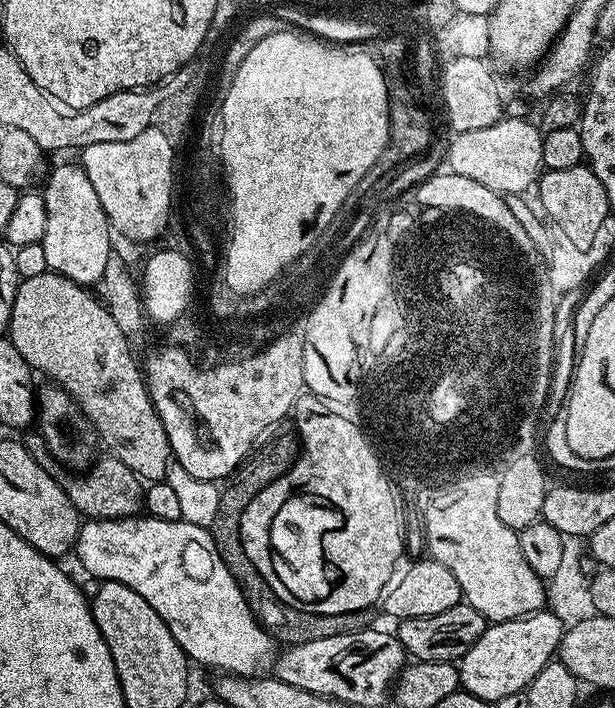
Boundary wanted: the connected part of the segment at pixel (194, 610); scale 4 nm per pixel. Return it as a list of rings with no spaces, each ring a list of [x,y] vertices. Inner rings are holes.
[[[147,514],[113,520],[85,519],[76,535],[74,556],[75,552],[81,566],[90,575],[97,576],[97,581],[122,582],[130,586],[134,594],[142,594],[142,598],[146,598],[146,602],[150,602],[150,606],[154,606],[156,613],[168,623],[170,634],[174,634],[189,661],[196,663],[197,660],[208,668],[221,668],[224,674],[248,676],[255,673],[252,671],[267,654],[270,637],[254,619],[244,591],[230,570],[226,570],[209,529],[182,519],[159,520]]]

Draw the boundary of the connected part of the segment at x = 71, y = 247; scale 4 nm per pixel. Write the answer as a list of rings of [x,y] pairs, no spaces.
[[[60,164],[49,171],[42,188],[44,205],[46,206],[46,230],[43,231],[41,240],[42,258],[45,267],[60,276],[68,277],[75,284],[94,286],[99,283],[103,276],[106,262],[111,256],[110,238],[112,238],[111,224],[106,218],[105,210],[95,193],[94,184],[81,165]]]

